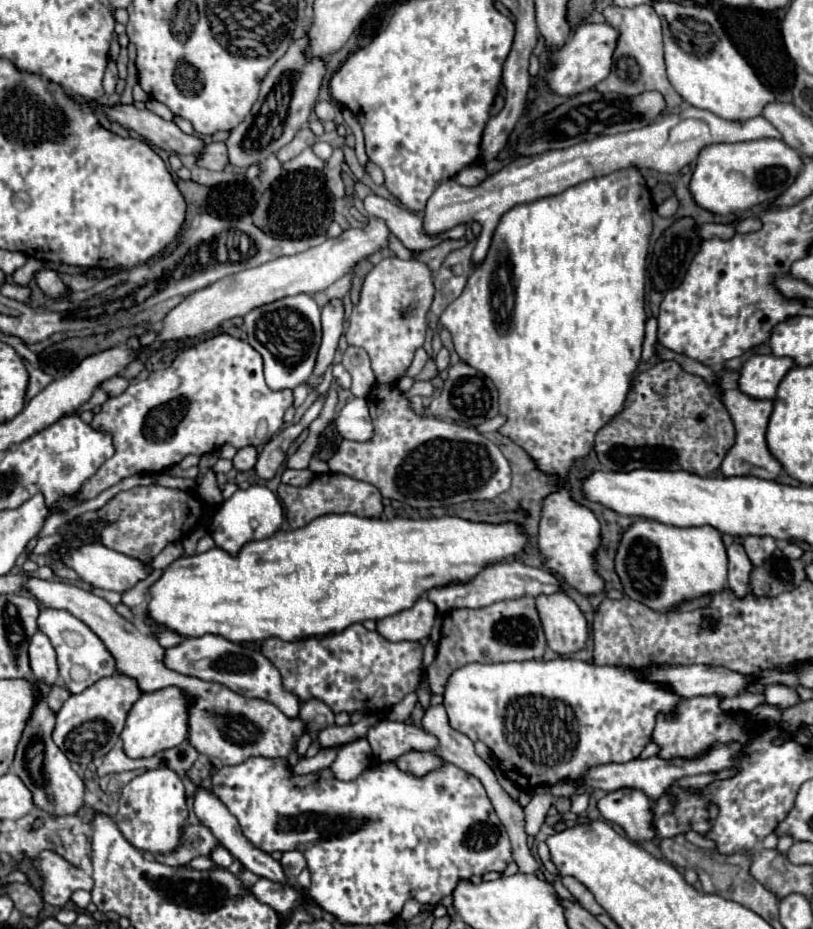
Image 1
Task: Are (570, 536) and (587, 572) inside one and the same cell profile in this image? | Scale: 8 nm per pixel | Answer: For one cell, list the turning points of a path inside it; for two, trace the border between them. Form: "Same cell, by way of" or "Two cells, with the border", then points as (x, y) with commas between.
Same cell, by way of (577, 554)

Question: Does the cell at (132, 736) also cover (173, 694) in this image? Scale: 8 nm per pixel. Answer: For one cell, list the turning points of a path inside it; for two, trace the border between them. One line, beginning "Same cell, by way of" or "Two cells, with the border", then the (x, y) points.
Same cell, by way of (167, 696)

